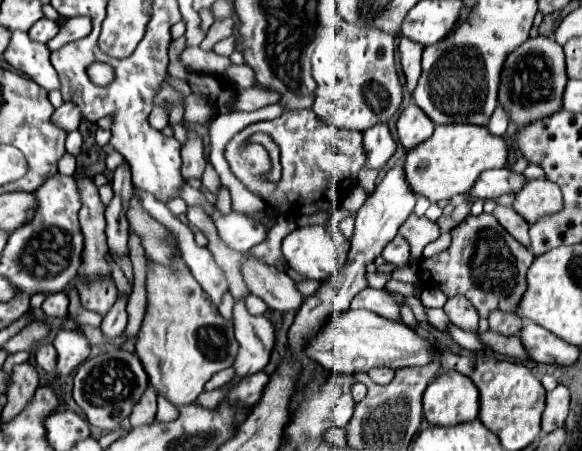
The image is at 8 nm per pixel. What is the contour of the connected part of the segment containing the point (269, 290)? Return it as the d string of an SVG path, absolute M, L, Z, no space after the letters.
M246 260L242 272L250 292L260 296L272 310L298 310L306 298L304 294L300 294L296 282L286 272L280 272L272 266L256 260Z

